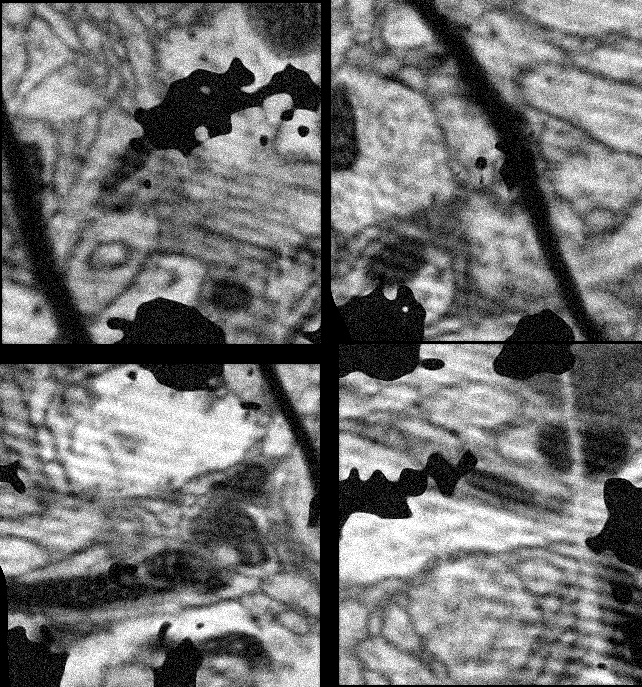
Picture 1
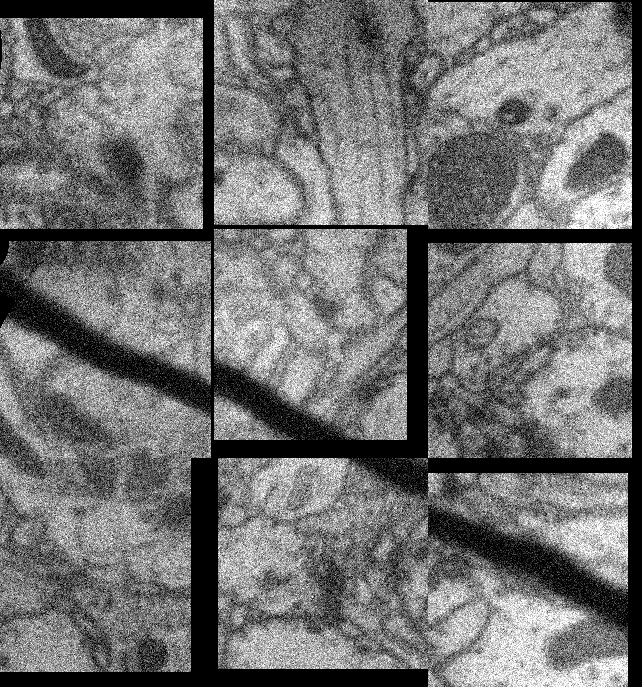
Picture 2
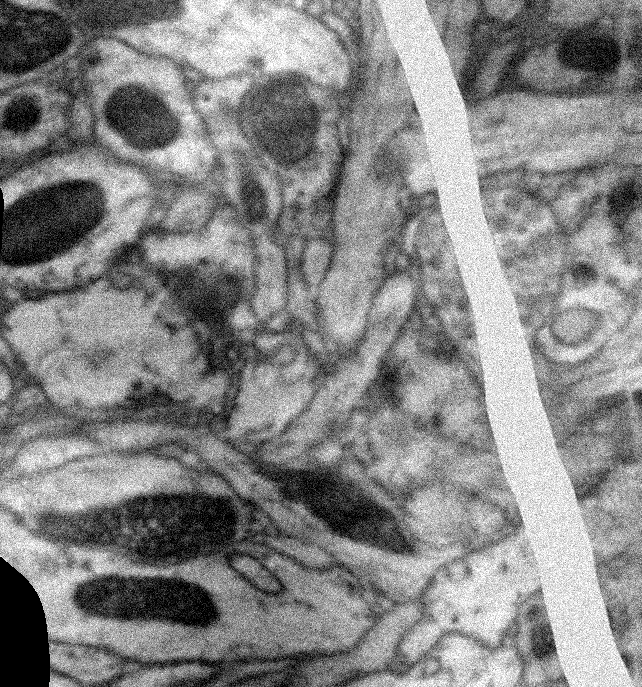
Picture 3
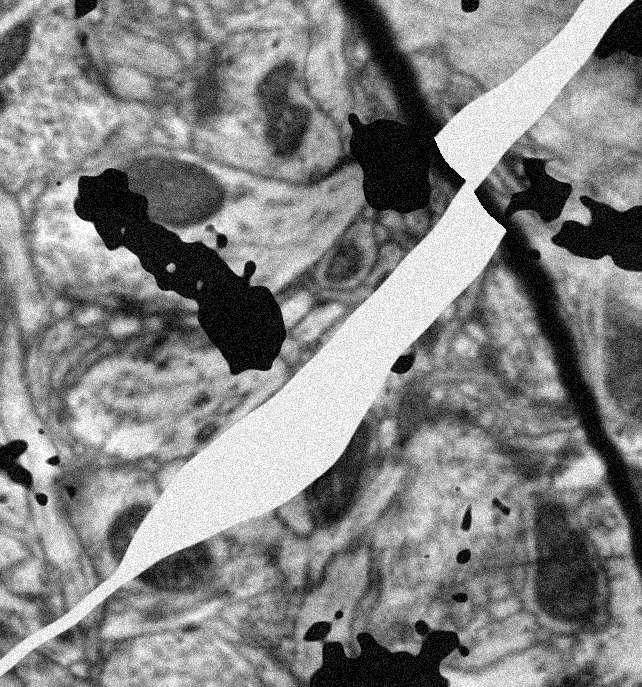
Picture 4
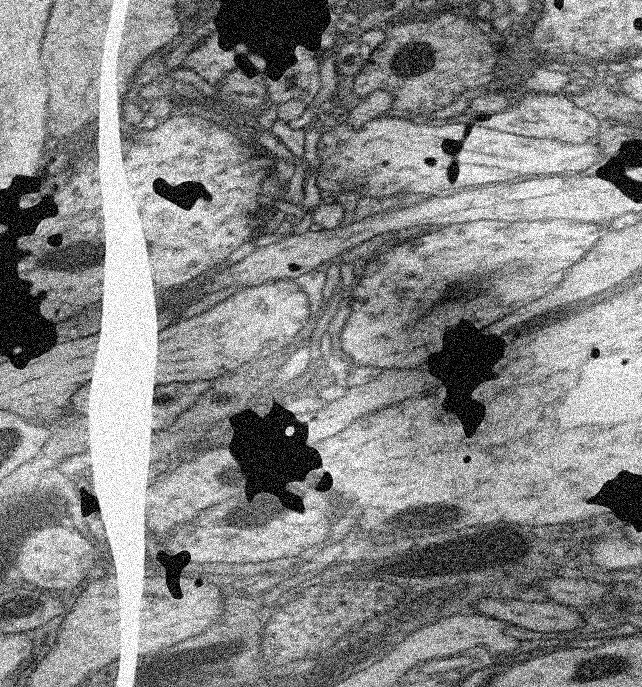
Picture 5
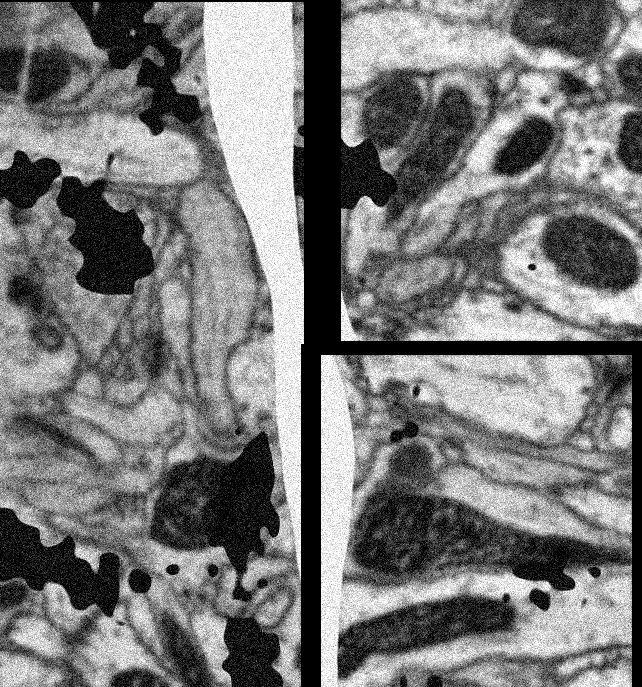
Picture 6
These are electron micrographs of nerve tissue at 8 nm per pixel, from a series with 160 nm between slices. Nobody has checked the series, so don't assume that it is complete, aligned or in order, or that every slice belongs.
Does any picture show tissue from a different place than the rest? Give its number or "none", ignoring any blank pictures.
5

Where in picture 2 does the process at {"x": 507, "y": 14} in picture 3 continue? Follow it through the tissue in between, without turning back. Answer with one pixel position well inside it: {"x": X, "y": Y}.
{"x": 274, "y": 50}

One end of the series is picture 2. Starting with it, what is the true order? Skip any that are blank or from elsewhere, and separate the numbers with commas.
2, 3, 6, 1, 4

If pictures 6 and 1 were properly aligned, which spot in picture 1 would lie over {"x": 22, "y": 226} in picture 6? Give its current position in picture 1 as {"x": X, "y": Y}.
{"x": 570, "y": 588}

